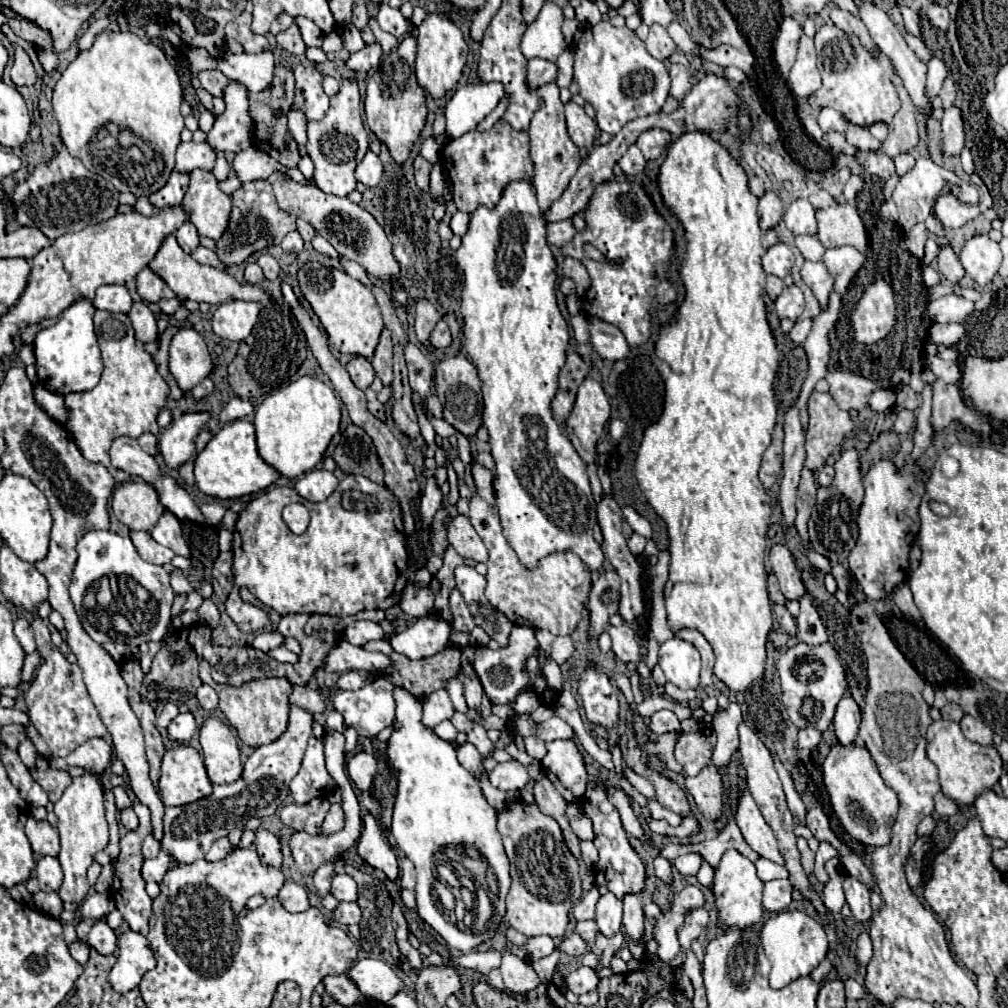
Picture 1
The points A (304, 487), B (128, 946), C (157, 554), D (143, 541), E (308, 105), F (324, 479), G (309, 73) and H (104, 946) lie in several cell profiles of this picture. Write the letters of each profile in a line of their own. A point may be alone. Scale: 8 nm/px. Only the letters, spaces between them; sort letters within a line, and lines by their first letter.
A F
B
C D
E G
H

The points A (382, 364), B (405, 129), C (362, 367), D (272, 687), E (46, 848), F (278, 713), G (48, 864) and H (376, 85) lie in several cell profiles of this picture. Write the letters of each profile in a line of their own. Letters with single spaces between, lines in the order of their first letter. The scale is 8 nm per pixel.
A
B H
C
D F
E
G

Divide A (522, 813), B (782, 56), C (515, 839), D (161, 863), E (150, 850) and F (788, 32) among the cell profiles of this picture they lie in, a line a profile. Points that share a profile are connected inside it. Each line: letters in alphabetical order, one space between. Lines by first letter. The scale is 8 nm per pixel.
A C
B F
D
E

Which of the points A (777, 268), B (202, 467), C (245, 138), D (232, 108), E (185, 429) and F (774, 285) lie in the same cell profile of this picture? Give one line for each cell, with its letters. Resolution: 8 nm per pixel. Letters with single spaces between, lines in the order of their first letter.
A
B
C D
E
F

